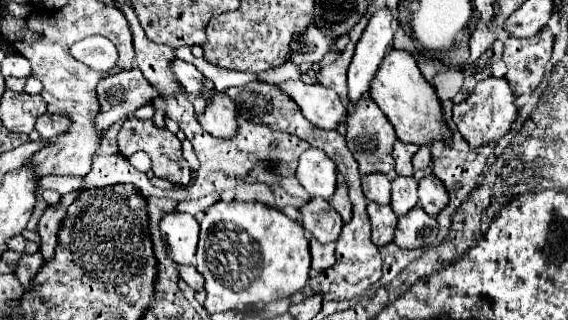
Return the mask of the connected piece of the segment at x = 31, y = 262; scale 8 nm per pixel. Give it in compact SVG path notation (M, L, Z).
M36 251L36 253L32 253L32 255L22 253L22 257L20 257L18 265L16 265L16 277L20 279L20 283L22 283L24 287L30 287L30 281L32 281L32 277L38 273L38 269L40 269L42 263L44 263L44 261L42 261L40 251Z

